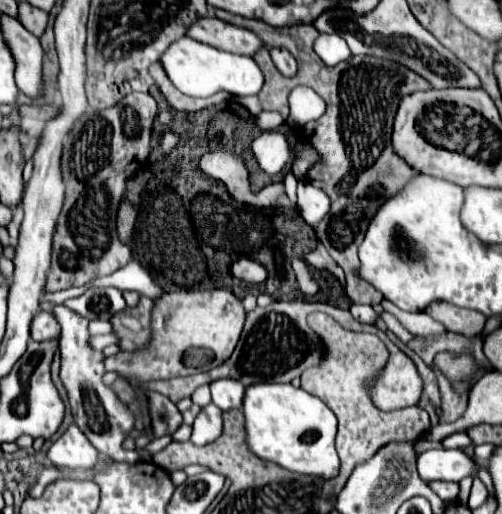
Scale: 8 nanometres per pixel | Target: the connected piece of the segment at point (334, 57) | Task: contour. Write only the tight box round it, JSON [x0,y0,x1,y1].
[314,34,352,66]

